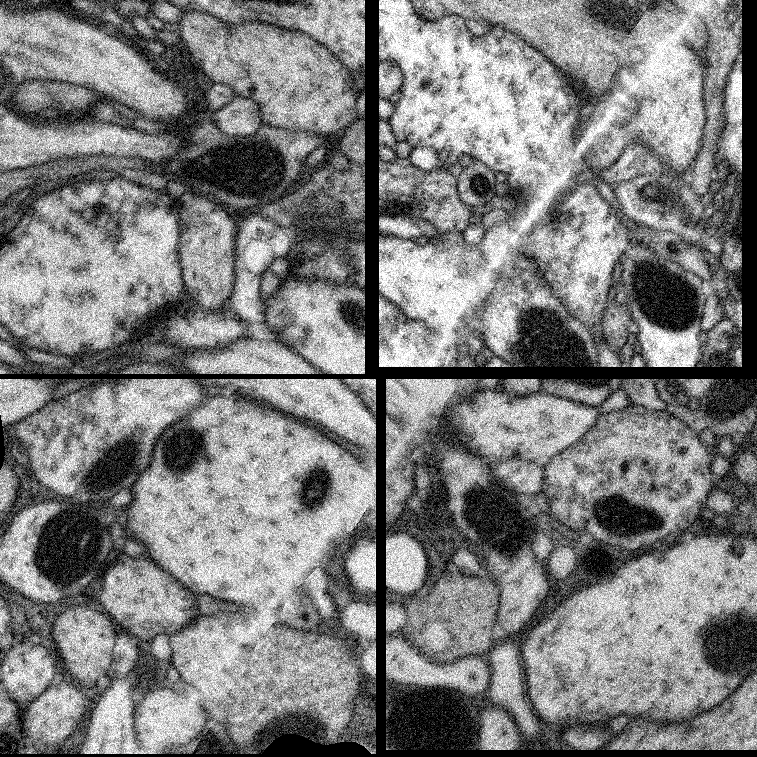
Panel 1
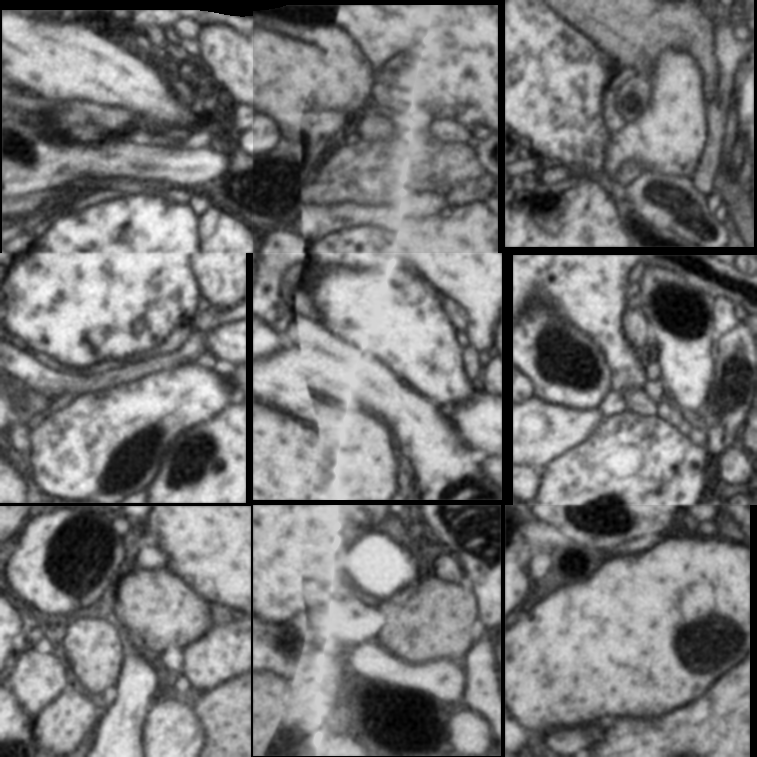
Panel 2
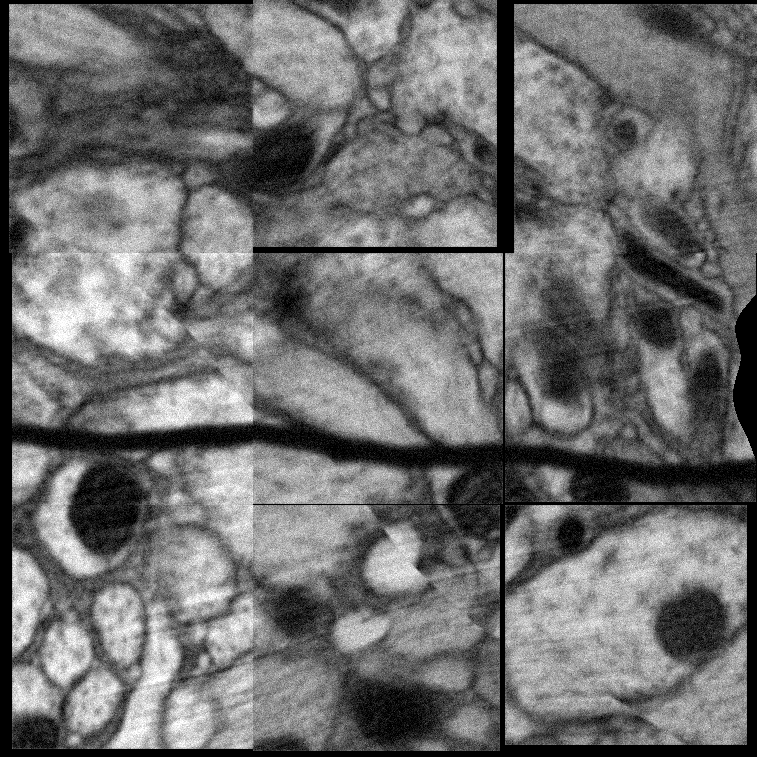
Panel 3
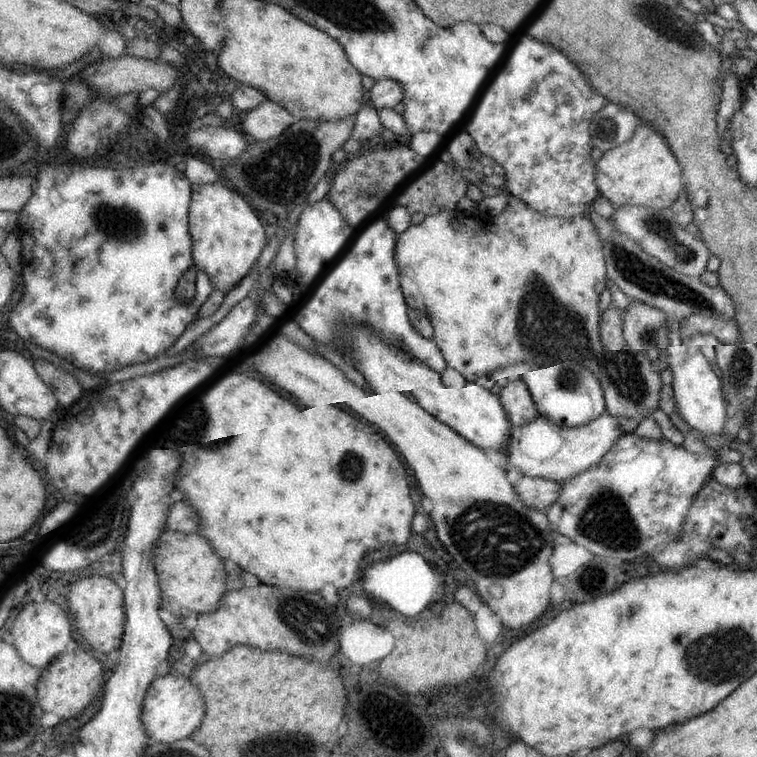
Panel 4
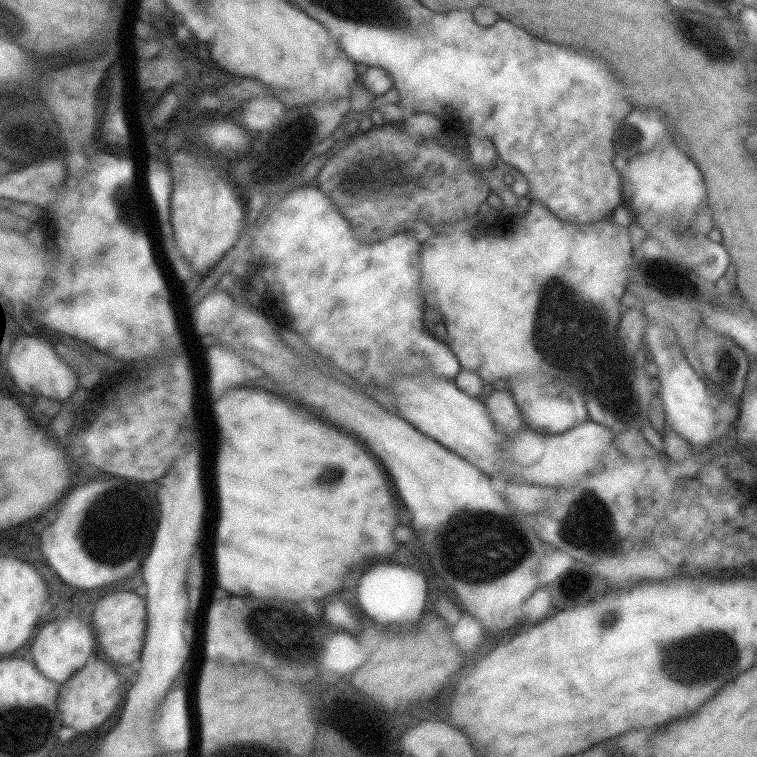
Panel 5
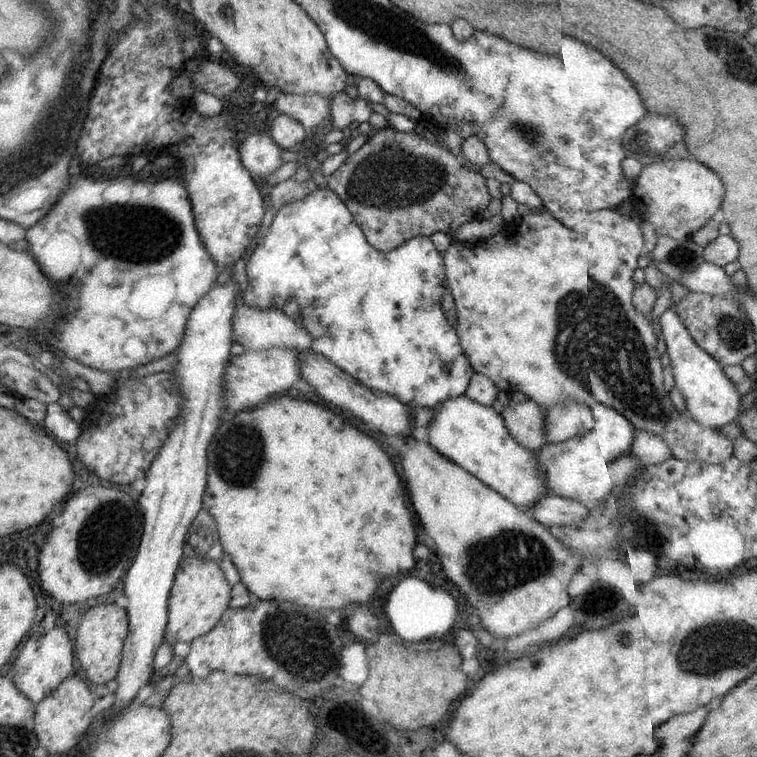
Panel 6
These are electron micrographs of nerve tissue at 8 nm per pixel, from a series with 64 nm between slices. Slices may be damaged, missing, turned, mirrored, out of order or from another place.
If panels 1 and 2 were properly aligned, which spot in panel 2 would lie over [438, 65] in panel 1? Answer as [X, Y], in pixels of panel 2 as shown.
[461, 40]

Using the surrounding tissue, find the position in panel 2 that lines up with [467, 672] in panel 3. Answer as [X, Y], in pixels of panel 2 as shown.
[457, 681]

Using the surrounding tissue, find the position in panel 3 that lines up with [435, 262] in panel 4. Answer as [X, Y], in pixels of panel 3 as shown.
[459, 240]

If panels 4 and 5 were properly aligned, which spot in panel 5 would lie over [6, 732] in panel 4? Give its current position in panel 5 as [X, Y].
[23, 747]

